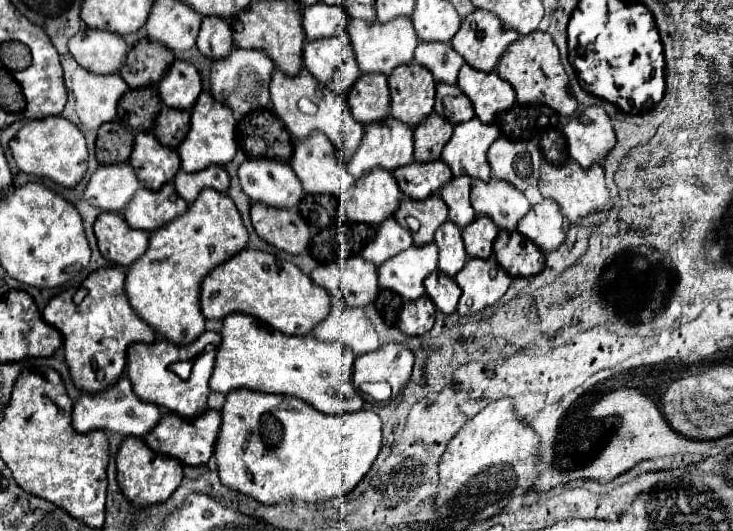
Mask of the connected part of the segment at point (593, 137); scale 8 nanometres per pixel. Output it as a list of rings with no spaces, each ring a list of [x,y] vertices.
[[[590,107],[578,119],[568,119],[564,131],[570,147],[570,157],[584,169],[602,165],[606,155],[616,145],[610,119],[600,107]]]

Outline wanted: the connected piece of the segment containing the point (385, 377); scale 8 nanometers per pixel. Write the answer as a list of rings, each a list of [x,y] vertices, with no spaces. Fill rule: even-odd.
[[[396,343],[384,345],[382,349],[378,349],[374,353],[366,353],[362,357],[356,357],[356,361],[354,361],[354,375],[352,375],[354,387],[360,391],[360,385],[362,383],[386,381],[392,387],[390,401],[394,401],[404,391],[404,387],[406,387],[406,383],[410,379],[410,373],[412,373],[412,365],[414,365],[414,355],[404,345],[396,345]]]

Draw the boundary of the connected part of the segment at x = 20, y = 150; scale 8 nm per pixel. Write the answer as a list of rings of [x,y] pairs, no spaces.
[[[46,117],[46,119],[26,121],[24,127],[18,131],[18,135],[10,141],[10,151],[22,173],[50,179],[66,189],[76,187],[88,169],[86,139],[80,133],[80,129],[72,125],[70,121],[66,121],[64,117]]]

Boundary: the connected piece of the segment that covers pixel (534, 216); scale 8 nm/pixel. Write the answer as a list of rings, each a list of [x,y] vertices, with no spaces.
[[[544,199],[534,205],[518,225],[518,233],[528,237],[544,253],[558,251],[564,243],[564,215],[556,207],[556,201]]]

